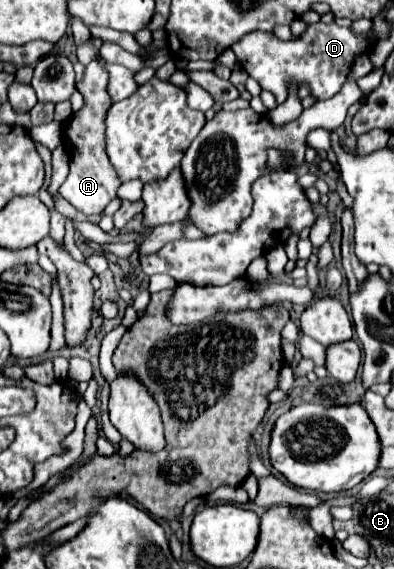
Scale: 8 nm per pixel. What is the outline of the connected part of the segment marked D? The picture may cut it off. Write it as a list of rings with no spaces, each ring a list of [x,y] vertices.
[[[319,22],[307,26],[305,36],[293,42],[281,42],[275,34],[251,32],[233,46],[233,52],[237,54],[243,70],[247,70],[247,74],[255,78],[263,90],[269,90],[277,98],[277,104],[281,104],[287,96],[289,82],[307,82],[313,96],[329,98],[341,88],[345,80],[363,78],[371,72],[369,52],[373,50],[373,44],[375,42],[371,38],[371,32],[355,36],[349,28],[341,28],[335,24],[325,26]]]

